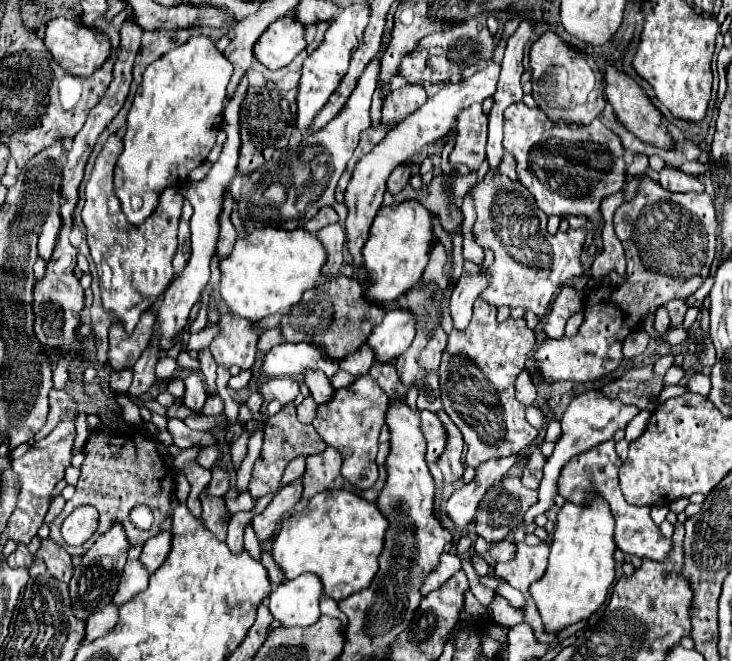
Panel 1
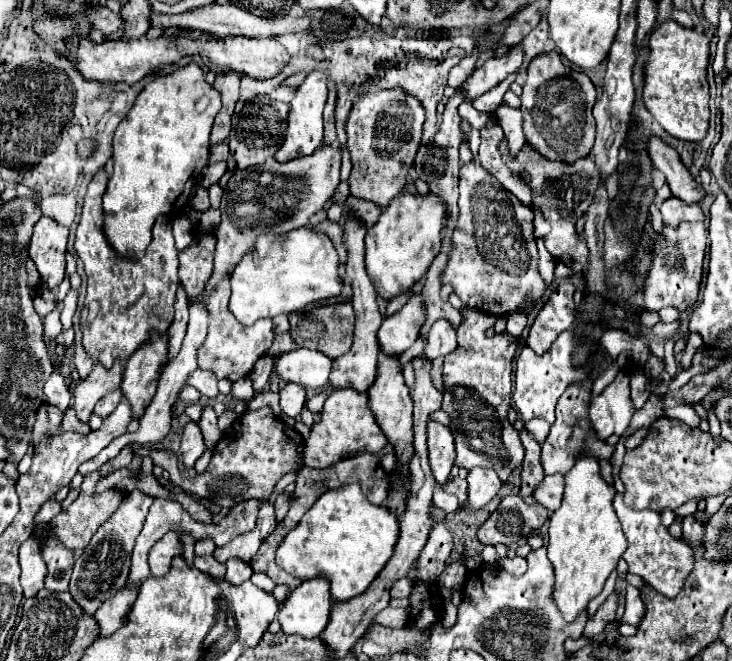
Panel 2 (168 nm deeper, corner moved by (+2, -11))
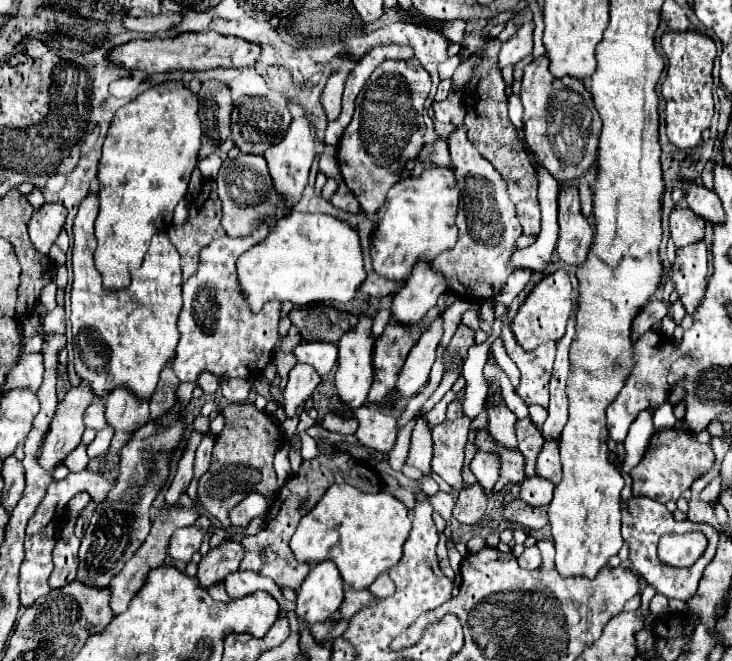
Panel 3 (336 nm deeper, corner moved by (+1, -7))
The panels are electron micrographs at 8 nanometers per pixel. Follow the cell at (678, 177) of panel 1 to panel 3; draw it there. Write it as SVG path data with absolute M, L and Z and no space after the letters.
M675 206L669 216L669 230L671 230L671 238L675 246L681 248L691 242L703 240L705 220L701 220L701 216L697 216L691 208Z

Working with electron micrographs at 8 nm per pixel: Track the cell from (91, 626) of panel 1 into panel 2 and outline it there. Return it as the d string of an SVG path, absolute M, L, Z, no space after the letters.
M126 582L126 586L120 588L112 598L104 600L104 604L96 610L96 616L94 616L100 624L100 636L108 636L116 632L126 622L126 616L136 600L136 594L138 594L138 588Z

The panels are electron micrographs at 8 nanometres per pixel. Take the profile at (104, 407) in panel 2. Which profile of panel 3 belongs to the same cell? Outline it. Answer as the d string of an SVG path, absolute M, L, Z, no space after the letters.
M93 400L93 404L85 412L85 426L101 430L105 426L105 400Z

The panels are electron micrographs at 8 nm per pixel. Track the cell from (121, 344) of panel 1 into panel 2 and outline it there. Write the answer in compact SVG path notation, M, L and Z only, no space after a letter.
M96 364L94 370L90 372L90 376L86 380L80 380L72 388L72 398L74 398L72 408L80 422L90 420L92 408L102 396L120 388L122 370L124 370L124 364L114 364L112 368L100 368L100 364Z

